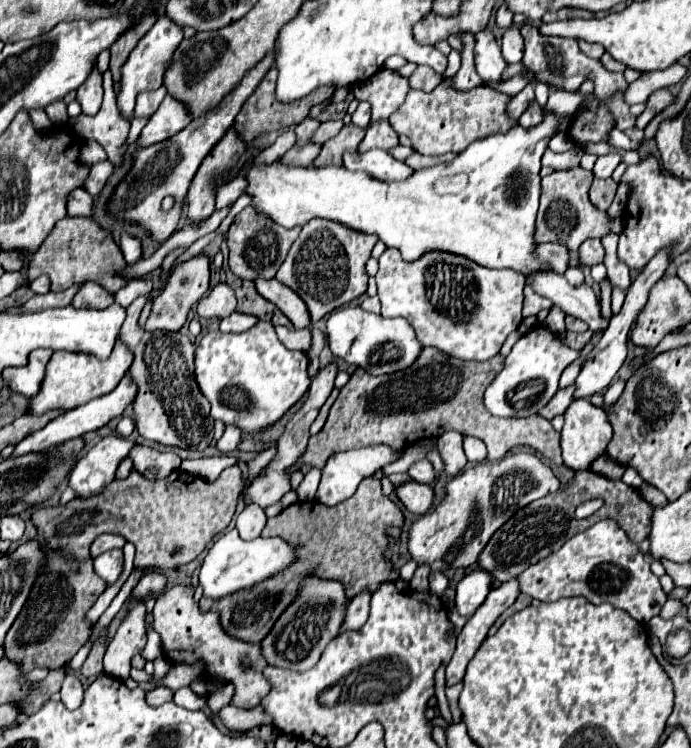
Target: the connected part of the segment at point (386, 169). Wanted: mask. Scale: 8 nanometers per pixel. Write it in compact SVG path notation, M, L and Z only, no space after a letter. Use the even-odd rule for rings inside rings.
M370 150L370 152L344 152L344 166L348 170L366 170L376 180L406 180L414 170L410 170L404 162L392 158L386 150Z

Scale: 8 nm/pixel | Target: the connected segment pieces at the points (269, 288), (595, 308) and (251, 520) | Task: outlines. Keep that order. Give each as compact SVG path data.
M258 278L254 284L256 284L258 294L262 298L266 298L268 302L272 302L274 306L278 306L284 312L284 316L294 324L296 330L310 326L310 316L308 316L306 304L300 300L300 296L294 290L290 290L276 278L274 280Z
M554 270L536 272L530 280L540 296L550 298L566 314L584 320L592 332L604 332L608 328L608 320L600 314L600 302L590 286L570 286L566 278Z
M258 504L246 506L236 518L236 530L240 532L242 540L258 538L264 526L266 526L266 514Z

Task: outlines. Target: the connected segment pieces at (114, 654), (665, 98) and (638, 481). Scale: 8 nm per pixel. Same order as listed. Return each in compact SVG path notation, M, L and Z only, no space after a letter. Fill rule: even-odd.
M136 604L128 610L126 618L122 620L118 632L108 644L106 656L104 656L104 672L126 680L130 672L130 658L138 654L146 644L146 630L144 630L144 604Z
M658 90L654 92L650 98L648 98L648 104L646 104L646 110L636 118L636 128L644 130L648 126L648 122L658 114L662 112L666 106L670 106L674 102L674 94L670 94L668 90Z
M628 466L622 476L622 481L633 488L639 488L644 480L639 476L636 469Z

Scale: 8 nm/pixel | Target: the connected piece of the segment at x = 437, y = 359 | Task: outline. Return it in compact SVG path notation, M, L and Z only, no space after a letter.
M424 348L410 368L394 372L394 374L372 376L366 370L358 368L350 376L350 382L340 390L338 400L332 404L324 428L310 438L306 454L298 460L298 464L292 468L292 472L302 466L308 466L308 468L314 466L314 468L322 470L326 466L326 460L332 454L354 450L354 448L366 448L372 444L388 444L394 448L406 448L418 440L436 440L444 428L446 428L446 432L456 430L462 436L476 436L476 438L484 440L484 444L488 446L488 460L492 460L492 462L502 460L510 448L526 444L526 446L536 448L546 460L562 464L560 432L556 432L546 418L534 414L534 416L526 416L526 422L524 422L522 418L498 418L498 416L492 416L490 412L486 412L482 394L484 394L486 386L496 378L496 374L502 370L502 364L504 364L502 354L496 354L494 358L486 360L486 362L474 362L474 360L466 362L466 360L460 360L454 356L446 356L444 352L440 352L436 348Z

